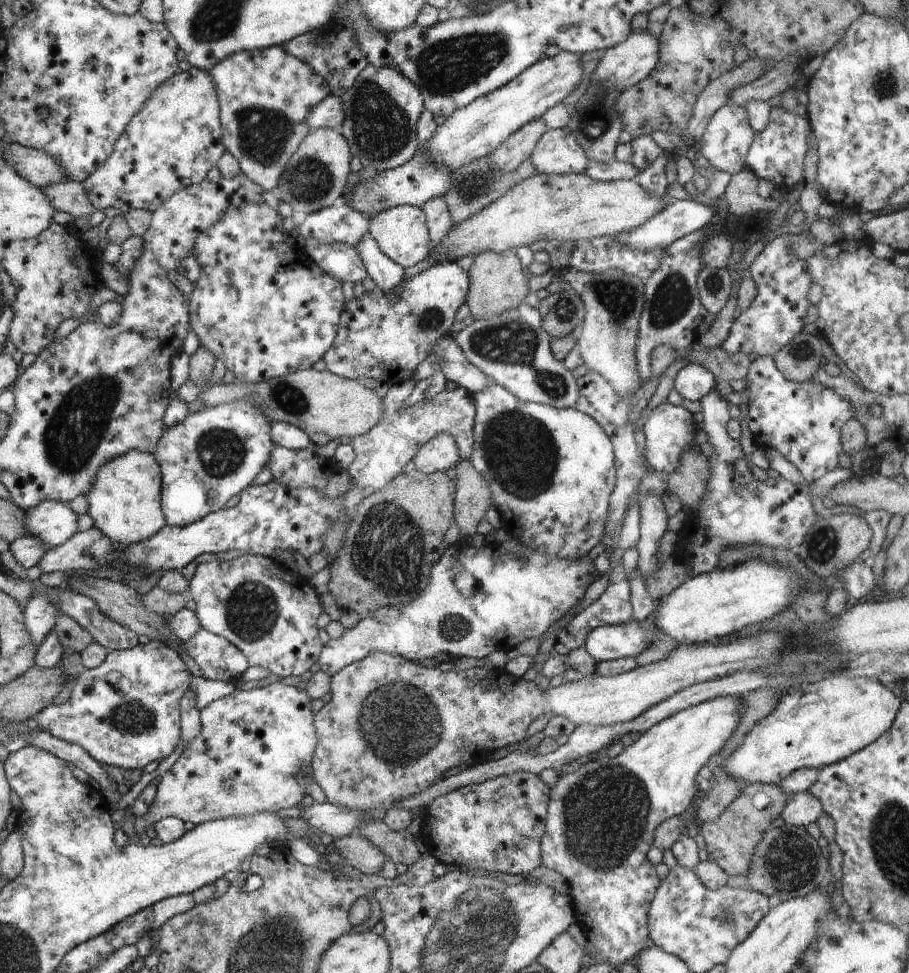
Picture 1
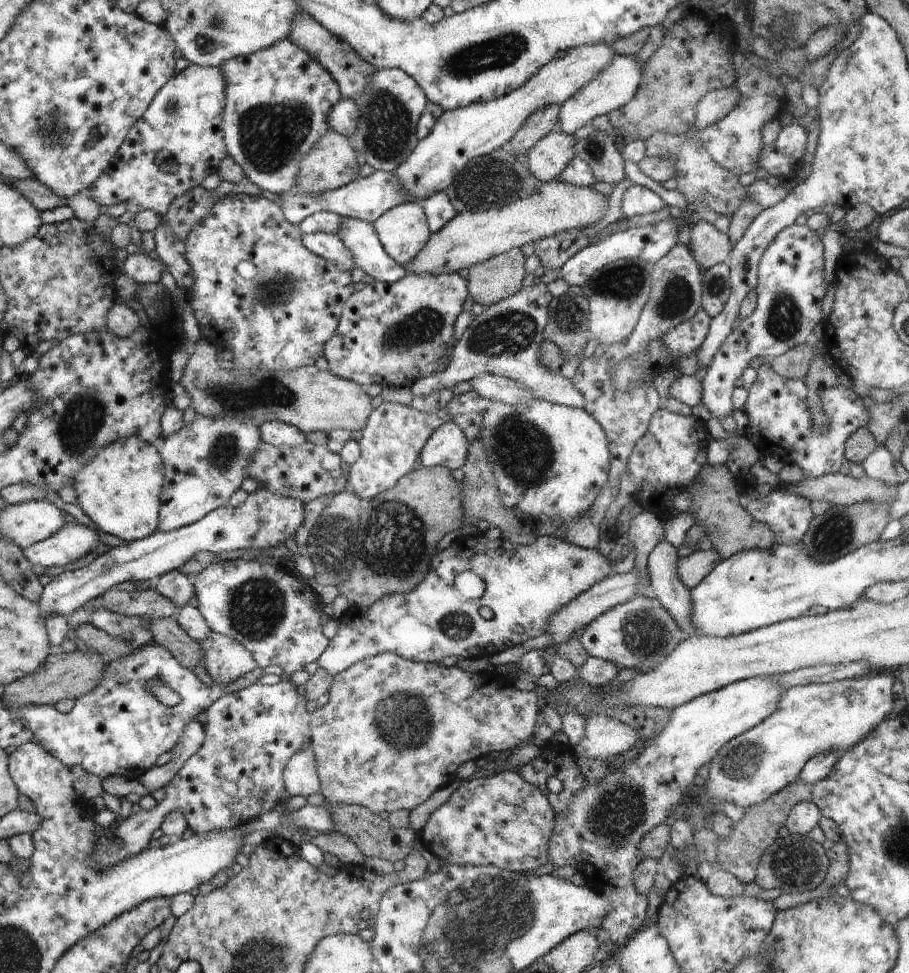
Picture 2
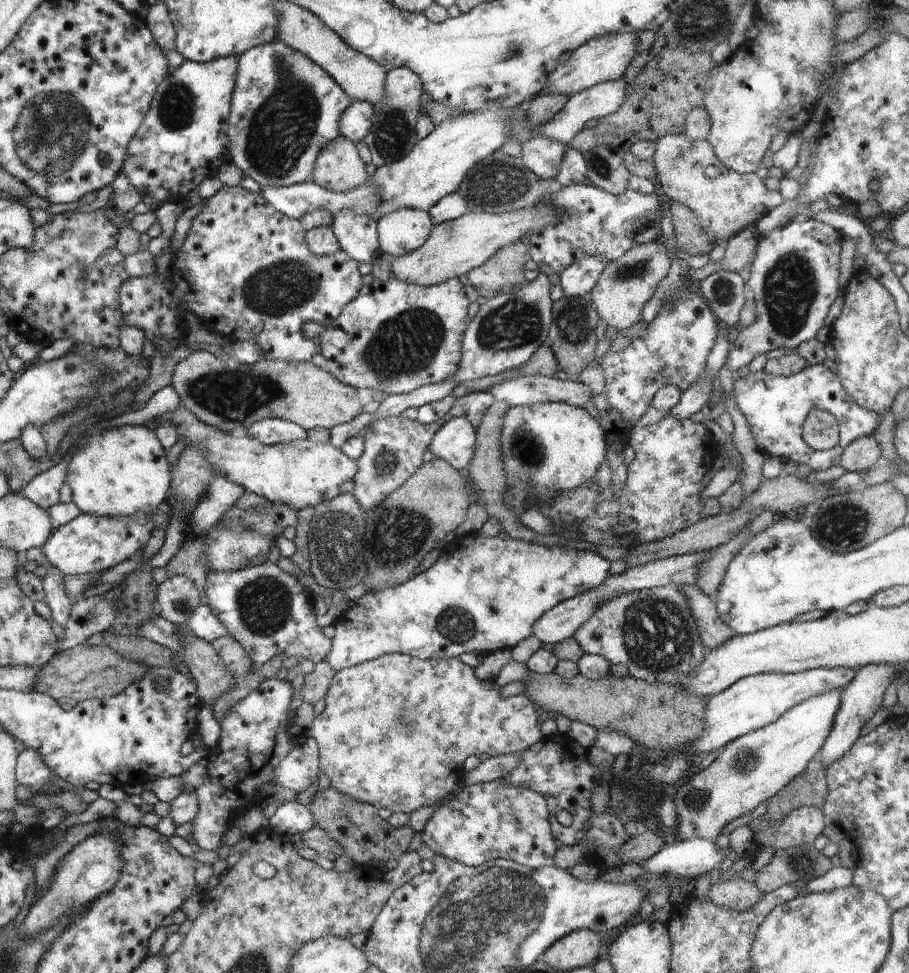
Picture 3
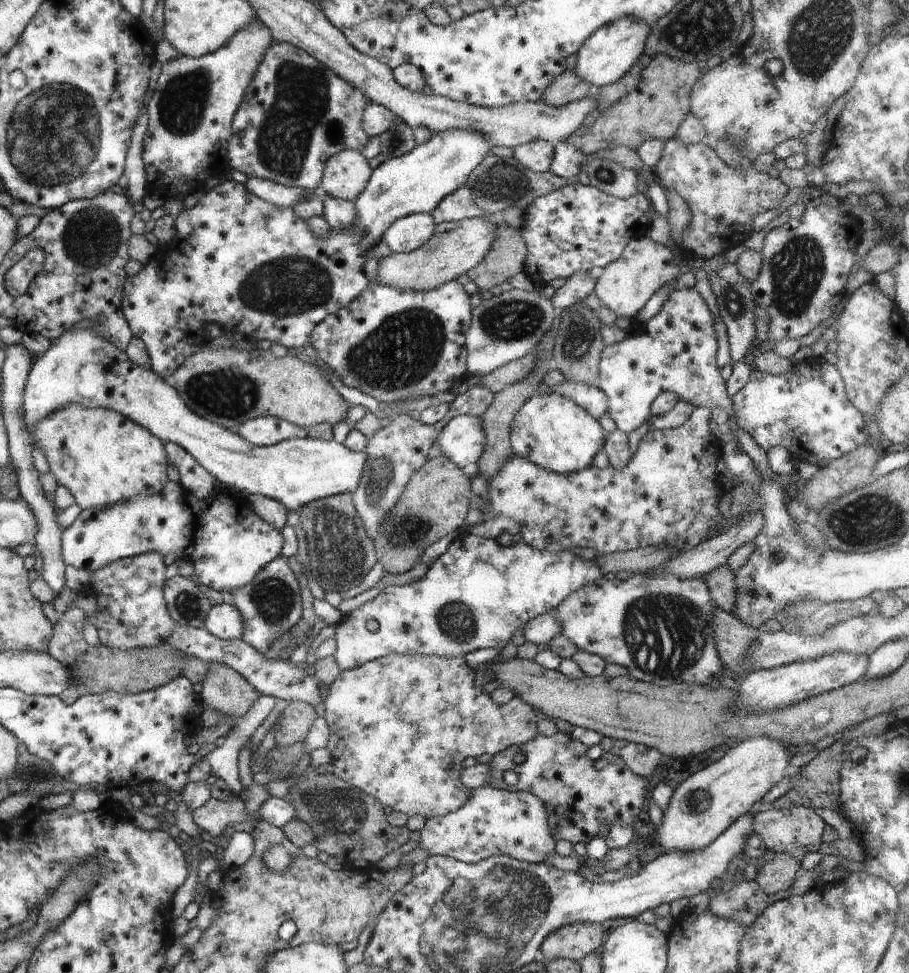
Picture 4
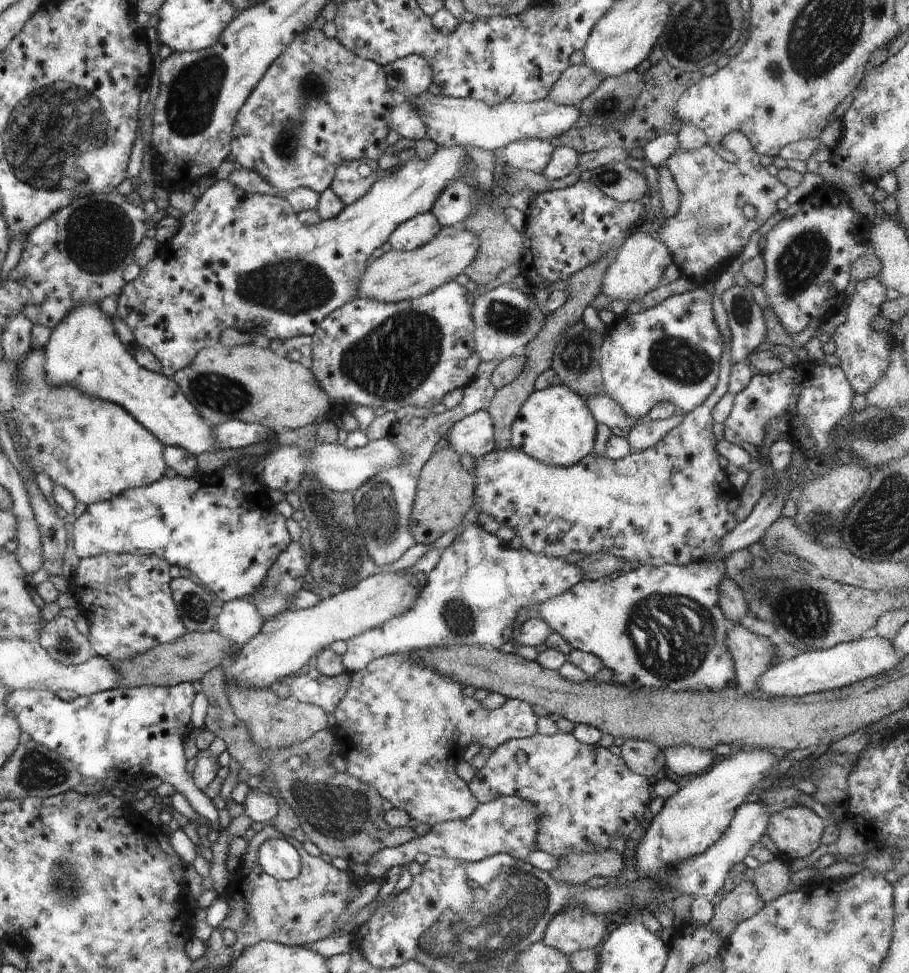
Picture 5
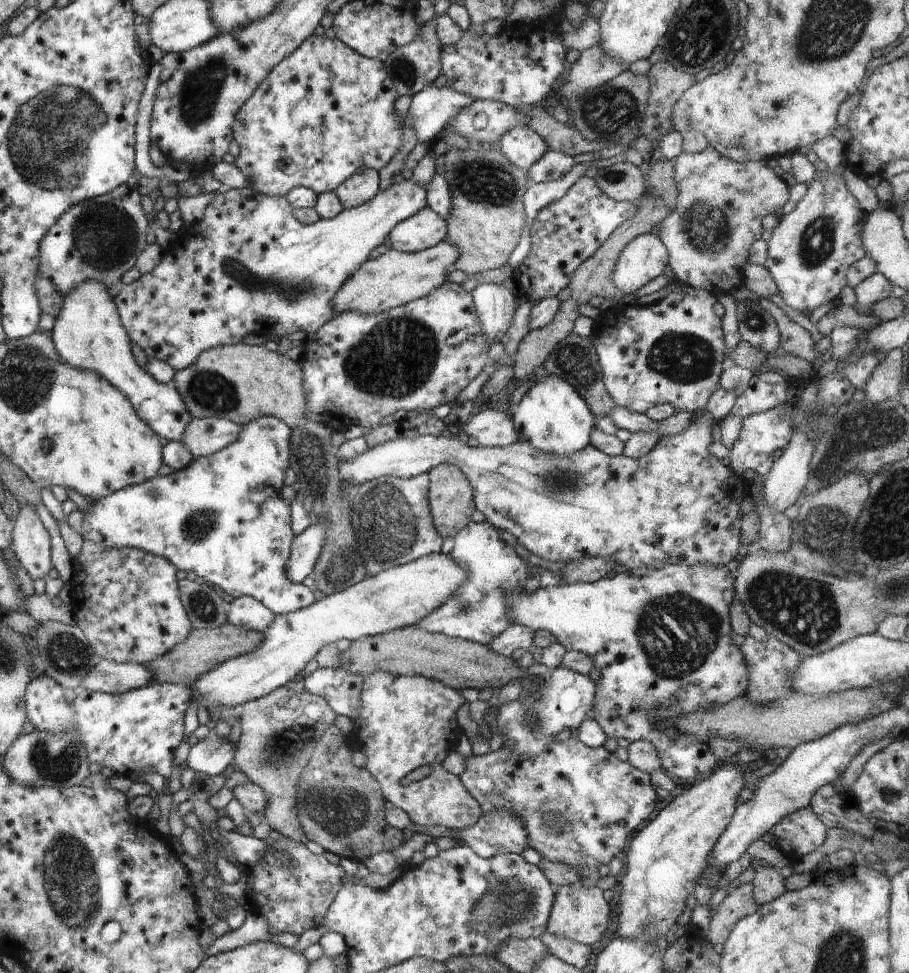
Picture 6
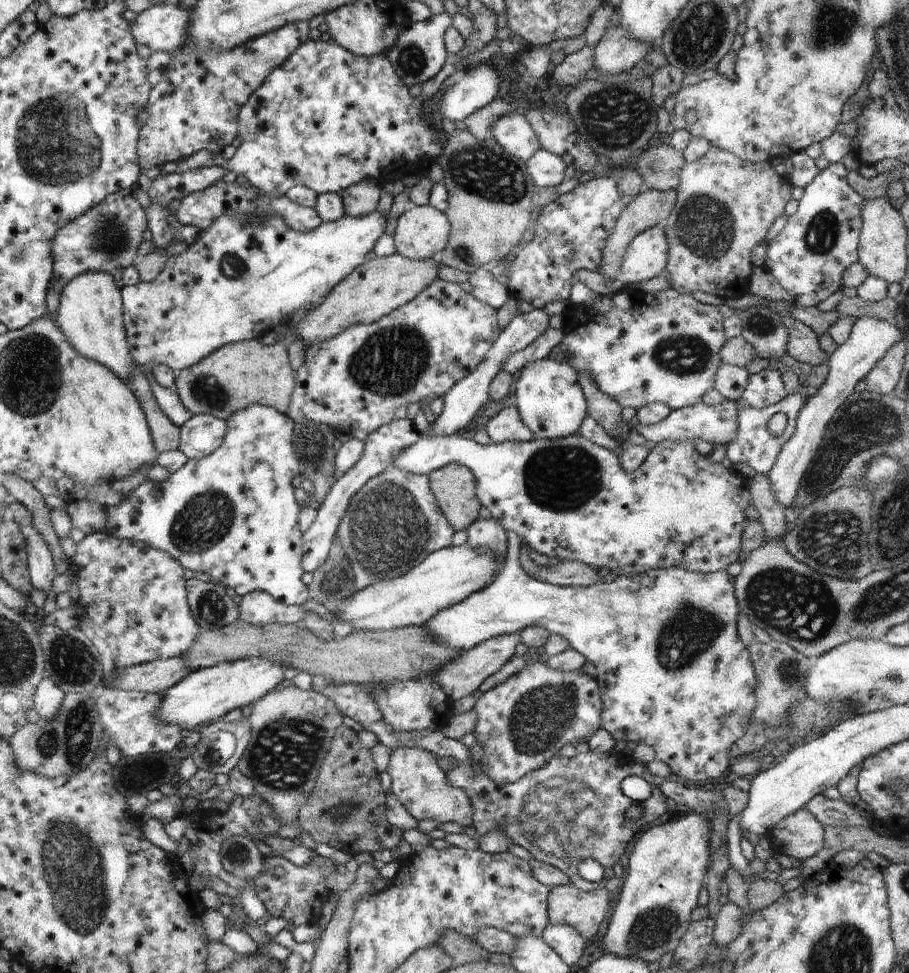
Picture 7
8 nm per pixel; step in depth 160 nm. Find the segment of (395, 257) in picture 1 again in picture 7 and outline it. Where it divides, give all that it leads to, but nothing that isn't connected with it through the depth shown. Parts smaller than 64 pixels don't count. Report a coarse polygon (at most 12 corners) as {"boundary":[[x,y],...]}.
{"boundary":[[410,205],[397,221],[396,253],[439,256],[450,223],[442,211]]}

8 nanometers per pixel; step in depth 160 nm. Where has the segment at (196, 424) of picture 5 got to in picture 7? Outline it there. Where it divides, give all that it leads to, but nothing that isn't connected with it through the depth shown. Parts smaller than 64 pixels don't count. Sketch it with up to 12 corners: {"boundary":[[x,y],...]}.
{"boundary":[[109,272],[61,292],[53,319],[76,352],[134,378]]}

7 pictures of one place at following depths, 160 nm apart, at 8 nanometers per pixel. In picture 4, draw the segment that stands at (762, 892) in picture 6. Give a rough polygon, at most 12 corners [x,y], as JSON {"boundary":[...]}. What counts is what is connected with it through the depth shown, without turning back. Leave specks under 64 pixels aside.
{"boundary":[[788,855],[758,871],[755,880],[767,895],[792,886],[800,862]]}

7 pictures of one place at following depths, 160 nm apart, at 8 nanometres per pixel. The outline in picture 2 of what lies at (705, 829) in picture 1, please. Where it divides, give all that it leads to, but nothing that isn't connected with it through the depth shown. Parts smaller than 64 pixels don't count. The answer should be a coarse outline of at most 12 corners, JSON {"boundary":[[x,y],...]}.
{"boundary":[[796,779],[718,838],[717,867],[753,882],[789,812],[810,801]]}

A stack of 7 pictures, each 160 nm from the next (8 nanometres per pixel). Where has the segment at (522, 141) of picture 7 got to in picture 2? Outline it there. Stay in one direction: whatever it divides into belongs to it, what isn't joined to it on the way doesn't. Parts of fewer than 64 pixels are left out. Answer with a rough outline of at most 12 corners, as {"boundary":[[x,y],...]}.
{"boundary":[[549,132],[528,152],[528,168],[543,183],[573,161],[577,139]]}

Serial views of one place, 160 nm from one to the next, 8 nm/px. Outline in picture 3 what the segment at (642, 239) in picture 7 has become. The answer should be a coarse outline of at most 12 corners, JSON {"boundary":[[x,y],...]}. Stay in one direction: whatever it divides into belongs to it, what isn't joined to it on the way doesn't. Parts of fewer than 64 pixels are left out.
{"boundary":[[658,240],[606,262],[591,304],[619,331],[669,273]]}

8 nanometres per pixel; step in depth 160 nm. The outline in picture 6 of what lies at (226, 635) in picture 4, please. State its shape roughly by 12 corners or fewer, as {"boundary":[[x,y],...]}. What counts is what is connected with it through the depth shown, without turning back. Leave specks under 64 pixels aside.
{"boundary":[[232,600],[227,623],[263,632],[274,615],[262,602]]}

